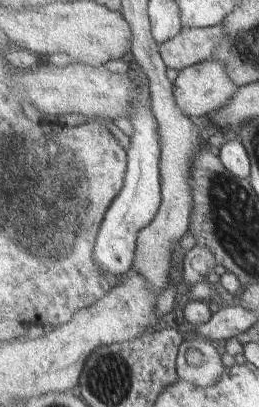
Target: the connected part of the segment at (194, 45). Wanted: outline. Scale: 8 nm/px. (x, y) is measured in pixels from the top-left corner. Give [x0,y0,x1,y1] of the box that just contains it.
[157,24,226,72]

